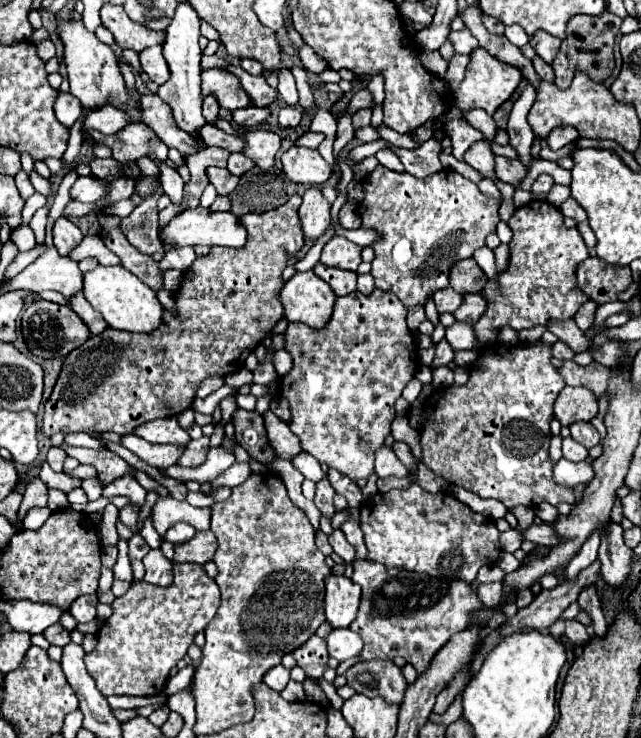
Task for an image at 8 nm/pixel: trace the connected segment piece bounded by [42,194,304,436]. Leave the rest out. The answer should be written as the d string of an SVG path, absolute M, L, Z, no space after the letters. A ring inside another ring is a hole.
M294 194L284 206L276 208L276 210L270 210L270 212L264 212L264 214L246 214L242 216L242 224L246 226L248 230L248 244L240 250L234 250L234 248L222 248L222 246L214 246L210 248L210 254L204 256L204 258L196 258L196 262L184 272L184 280L182 280L182 286L180 290L174 294L174 300L176 300L176 308L178 312L172 314L172 312L164 312L164 322L158 330L154 330L154 334L130 334L130 332L122 332L122 330L114 330L114 328L108 328L104 330L100 336L92 336L88 338L80 348L76 348L74 352L70 352L64 360L64 366L62 366L62 372L60 372L60 378L54 386L54 392L50 396L50 400L46 402L46 412L44 412L44 420L42 420L42 432L46 436L52 436L56 432L64 432L64 434L70 434L70 432L118 432L118 434L132 434L134 428L150 422L150 420L156 420L156 418L168 418L168 416L178 416L182 414L186 408L192 406L194 402L194 396L196 396L196 388L198 384L208 378L208 376L226 376L226 374L232 374L240 368L244 368L244 360L246 356L262 342L266 330L274 328L278 320L282 320L284 316L284 310L282 310L282 304L280 304L280 298L278 298L278 290L282 290L284 282L282 282L282 270L286 268L288 260L292 258L294 252L298 252L304 244L304 234L302 234L302 224L300 224L300 218L298 218L298 206L300 206L300 196Z

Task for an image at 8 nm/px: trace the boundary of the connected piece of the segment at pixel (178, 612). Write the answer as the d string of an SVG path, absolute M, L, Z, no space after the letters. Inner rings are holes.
M176 564L174 582L168 588L134 582L130 590L112 602L114 614L96 634L96 648L84 656L88 674L104 696L158 696L170 670L186 656L194 636L214 618L220 606L220 590L198 564Z

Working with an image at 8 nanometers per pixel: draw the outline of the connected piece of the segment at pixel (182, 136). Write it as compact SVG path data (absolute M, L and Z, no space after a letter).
M140 94L140 108L144 124L152 128L168 148L176 148L182 154L192 154L196 150L194 138L174 126L172 110L162 98L158 98L158 94Z

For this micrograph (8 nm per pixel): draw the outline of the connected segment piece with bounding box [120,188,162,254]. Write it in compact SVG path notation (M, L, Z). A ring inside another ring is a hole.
M162 188L152 196L140 202L130 216L120 222L122 234L132 240L132 246L144 254L154 254L162 250L162 242L158 238L158 210L156 202L162 194Z

